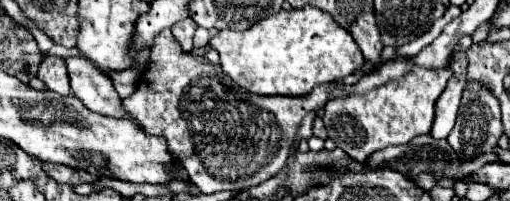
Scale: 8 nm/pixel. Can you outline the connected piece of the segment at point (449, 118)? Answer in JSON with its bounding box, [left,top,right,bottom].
[430,53,466,139]

